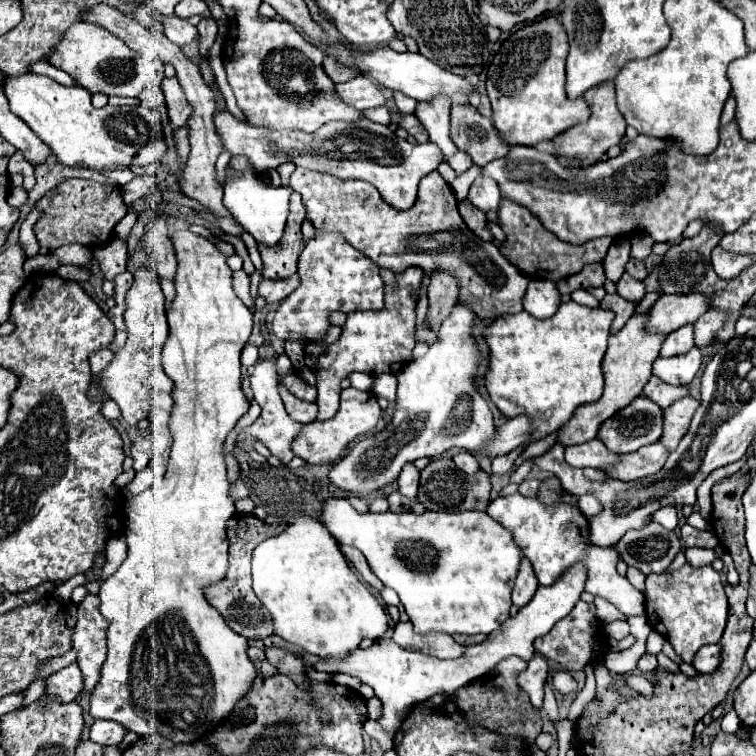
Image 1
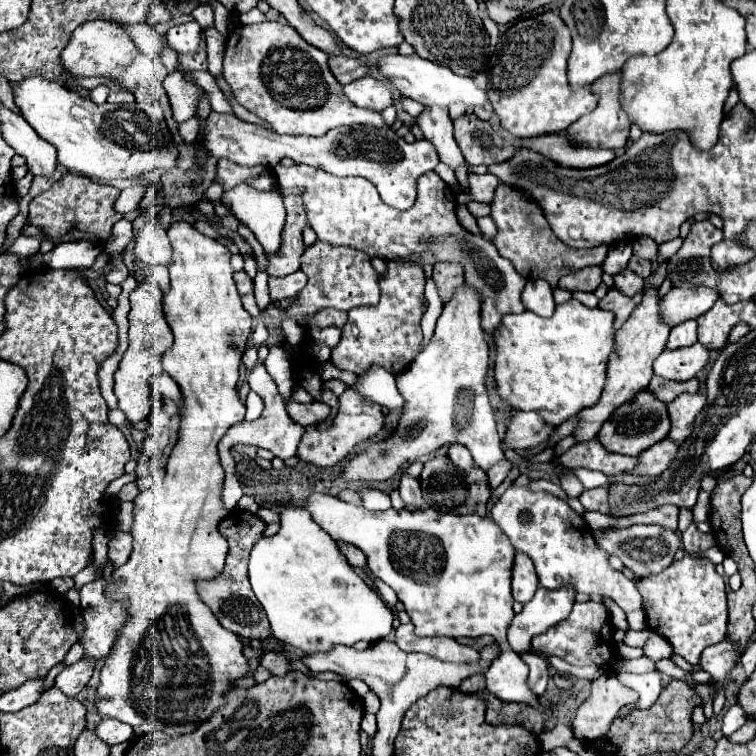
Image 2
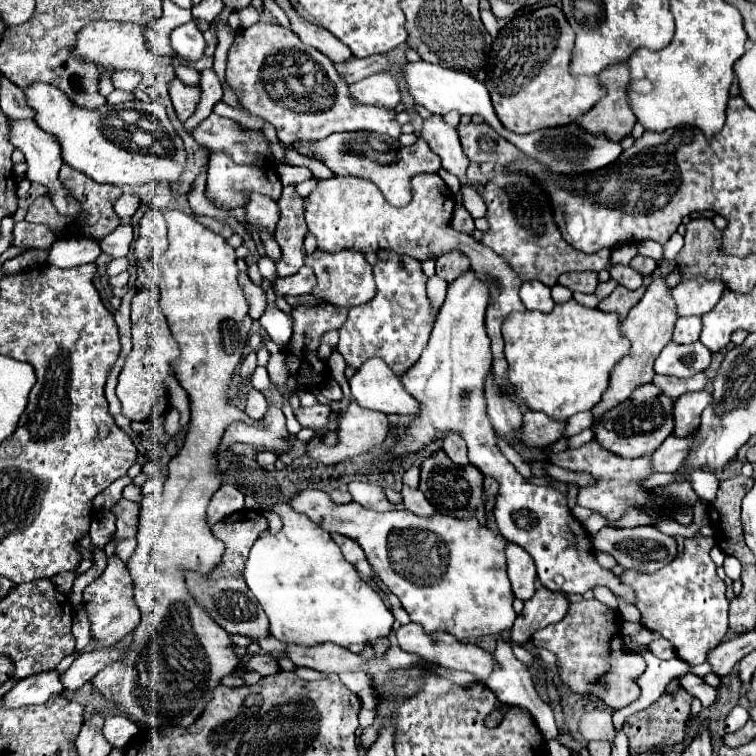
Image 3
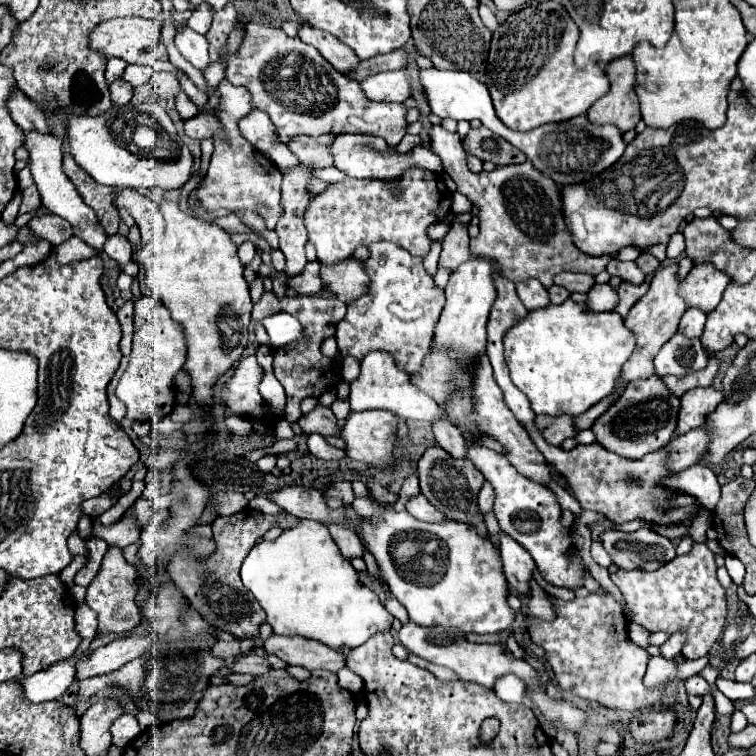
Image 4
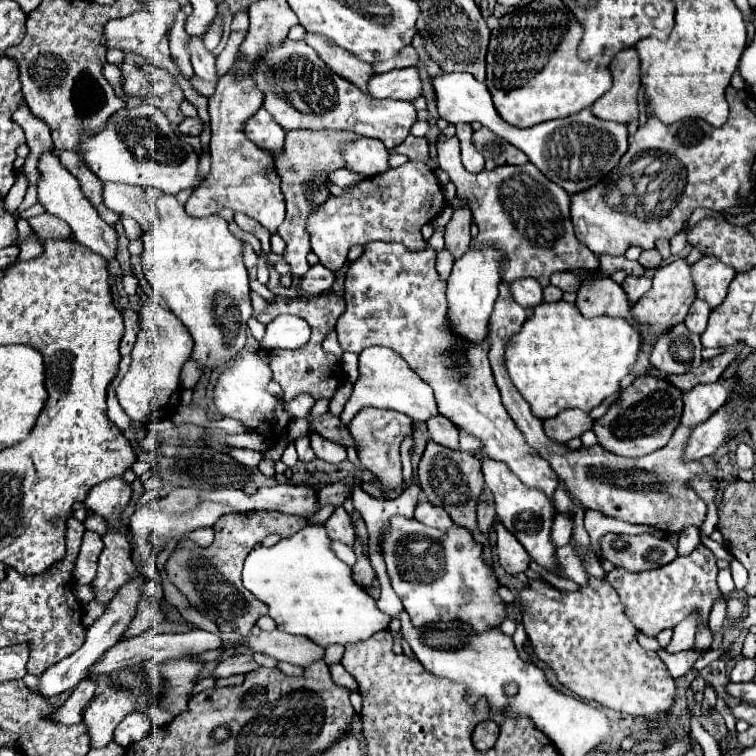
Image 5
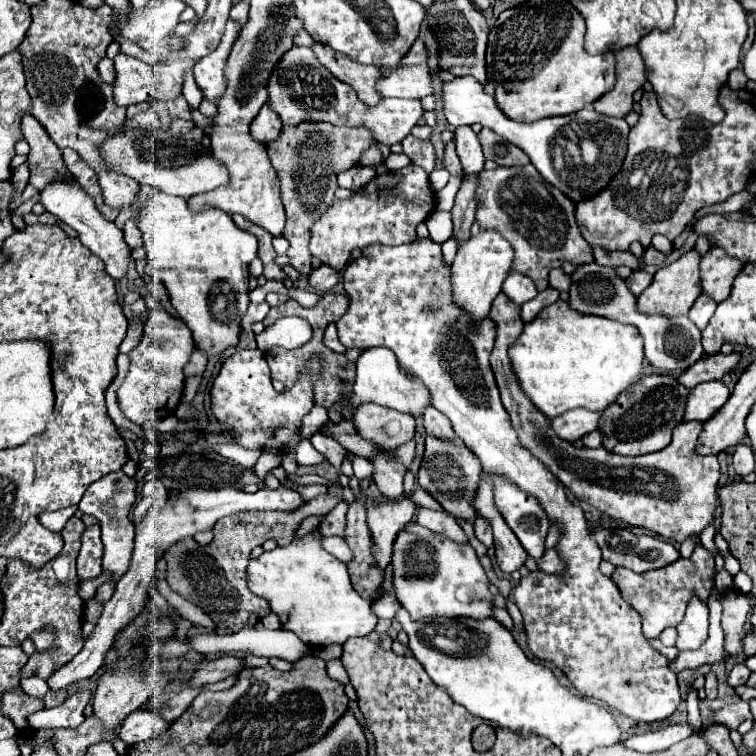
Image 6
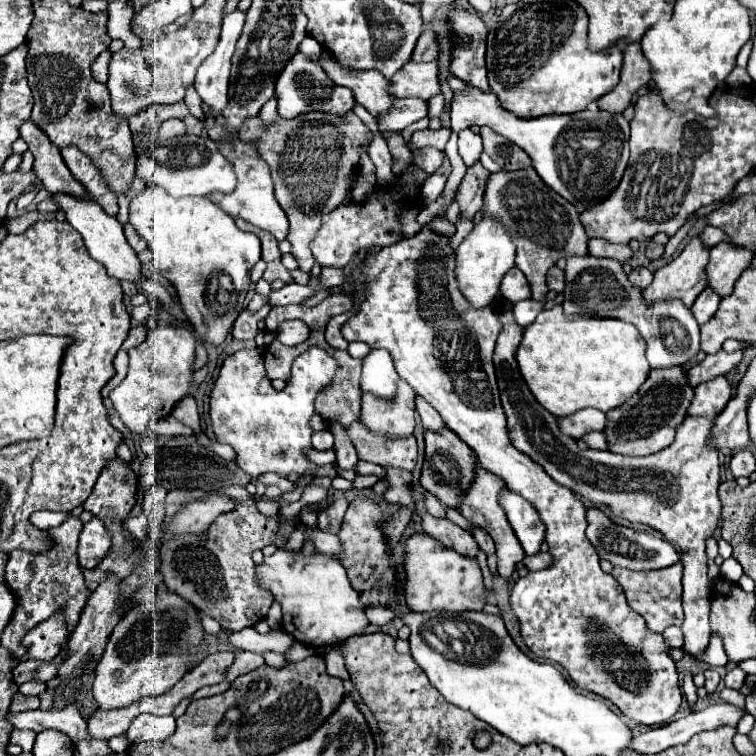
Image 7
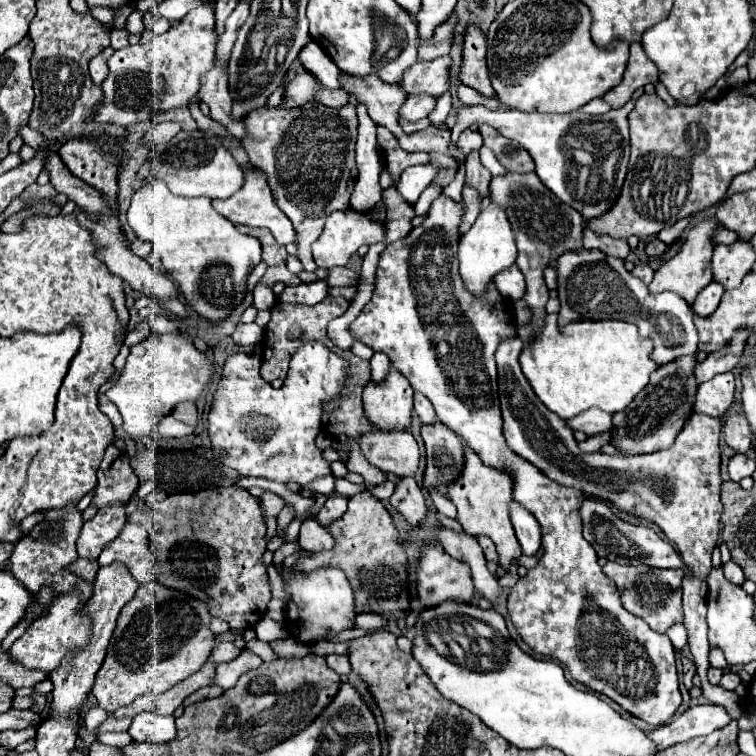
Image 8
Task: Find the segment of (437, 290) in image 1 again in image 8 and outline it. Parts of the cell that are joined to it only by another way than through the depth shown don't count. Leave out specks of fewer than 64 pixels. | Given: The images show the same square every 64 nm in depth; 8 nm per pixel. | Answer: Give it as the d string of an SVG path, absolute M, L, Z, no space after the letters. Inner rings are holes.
M472 152L468 158L466 158L466 184L472 186L480 198L486 198L488 196L488 184L490 184L490 178L492 174L482 166L480 158L478 158L478 152Z

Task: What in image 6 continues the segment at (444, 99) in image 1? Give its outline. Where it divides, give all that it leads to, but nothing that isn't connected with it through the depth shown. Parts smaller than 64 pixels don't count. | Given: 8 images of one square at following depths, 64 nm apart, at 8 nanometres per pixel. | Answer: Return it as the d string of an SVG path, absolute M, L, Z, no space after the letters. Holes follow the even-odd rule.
M454 140L446 142L446 146L444 146L444 160L442 160L442 164L444 164L444 168L446 168L452 176L460 176L460 178L466 178L466 176L468 176L468 174L462 170L460 160L458 160L458 156L456 156L456 142L454 142ZM532 164L482 170L478 180L476 222L482 230L500 232L512 244L512 270L532 278L538 290L548 288L548 272L560 268L564 262L562 258L568 258L574 266L594 262L592 246L576 228L572 200L568 200L568 196L564 196L556 186L548 184Z

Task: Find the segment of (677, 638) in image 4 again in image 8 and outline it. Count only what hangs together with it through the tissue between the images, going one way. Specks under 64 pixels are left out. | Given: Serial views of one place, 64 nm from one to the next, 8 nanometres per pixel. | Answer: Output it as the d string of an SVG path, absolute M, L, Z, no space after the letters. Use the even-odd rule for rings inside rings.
M512 334L502 340L496 350L496 366L498 366L498 384L500 384L500 402L502 402L502 418L504 418L504 436L508 446L538 466L548 478L558 484L578 488L590 498L608 500L618 510L628 512L632 516L654 522L666 538L676 544L688 574L682 580L682 606L684 606L684 626L688 632L688 648L698 666L698 676L702 676L704 698L724 706L734 720L744 714L744 698L736 692L724 690L720 686L712 686L706 680L708 670L708 624L706 624L706 576L712 570L712 550L720 532L720 418L712 418L706 414L692 414L676 442L668 450L640 454L640 456L608 456L604 452L582 454L574 434L568 430L566 422L550 412L534 394L532 386L522 374L518 356L522 352L522 340L518 334Z

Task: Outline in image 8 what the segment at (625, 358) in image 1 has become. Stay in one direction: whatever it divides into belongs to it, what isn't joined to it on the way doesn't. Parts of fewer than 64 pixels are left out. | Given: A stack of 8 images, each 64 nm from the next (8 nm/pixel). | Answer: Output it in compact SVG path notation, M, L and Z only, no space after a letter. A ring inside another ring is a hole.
M708 220L708 222L700 222L696 224L688 234L686 234L686 240L682 242L682 248L680 252L670 258L668 262L664 262L656 274L654 274L654 280L652 284L648 286L648 290L652 294L656 292L674 292L678 296L682 296L688 304L694 302L694 298L698 296L698 292L702 288L706 288L710 282L712 282L712 270L710 270L710 260L712 260L712 250L714 250L714 242L712 242L712 232L718 228L716 220Z

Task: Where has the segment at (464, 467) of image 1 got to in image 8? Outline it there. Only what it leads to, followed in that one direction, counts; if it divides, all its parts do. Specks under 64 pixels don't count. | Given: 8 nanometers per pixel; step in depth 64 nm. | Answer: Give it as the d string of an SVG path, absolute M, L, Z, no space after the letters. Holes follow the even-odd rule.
M420 392L414 394L414 410L416 410L416 414L420 416L422 424L436 424L436 422L438 422L432 404L430 404L430 402L426 400L426 396L420 394Z

